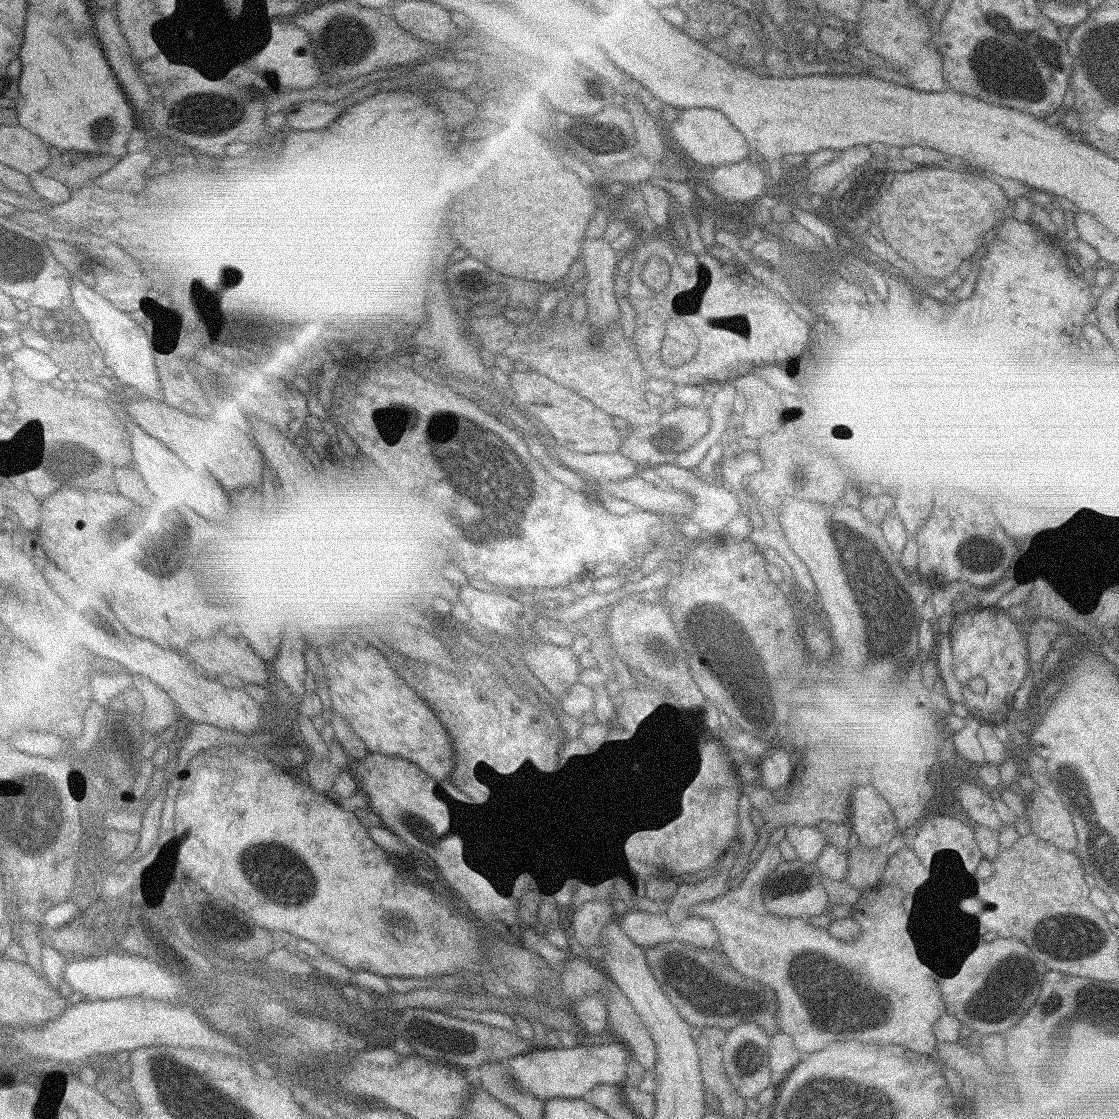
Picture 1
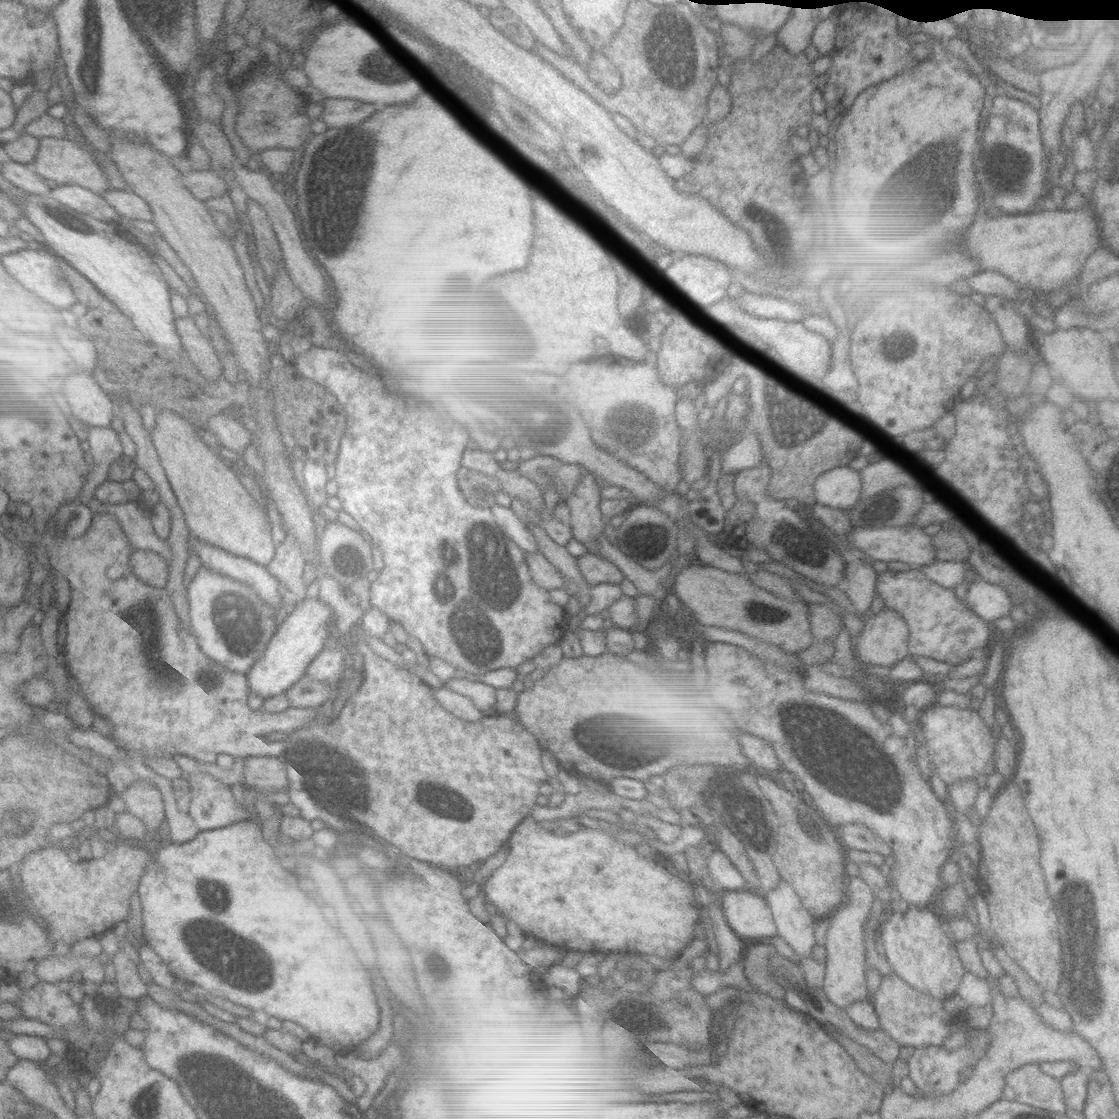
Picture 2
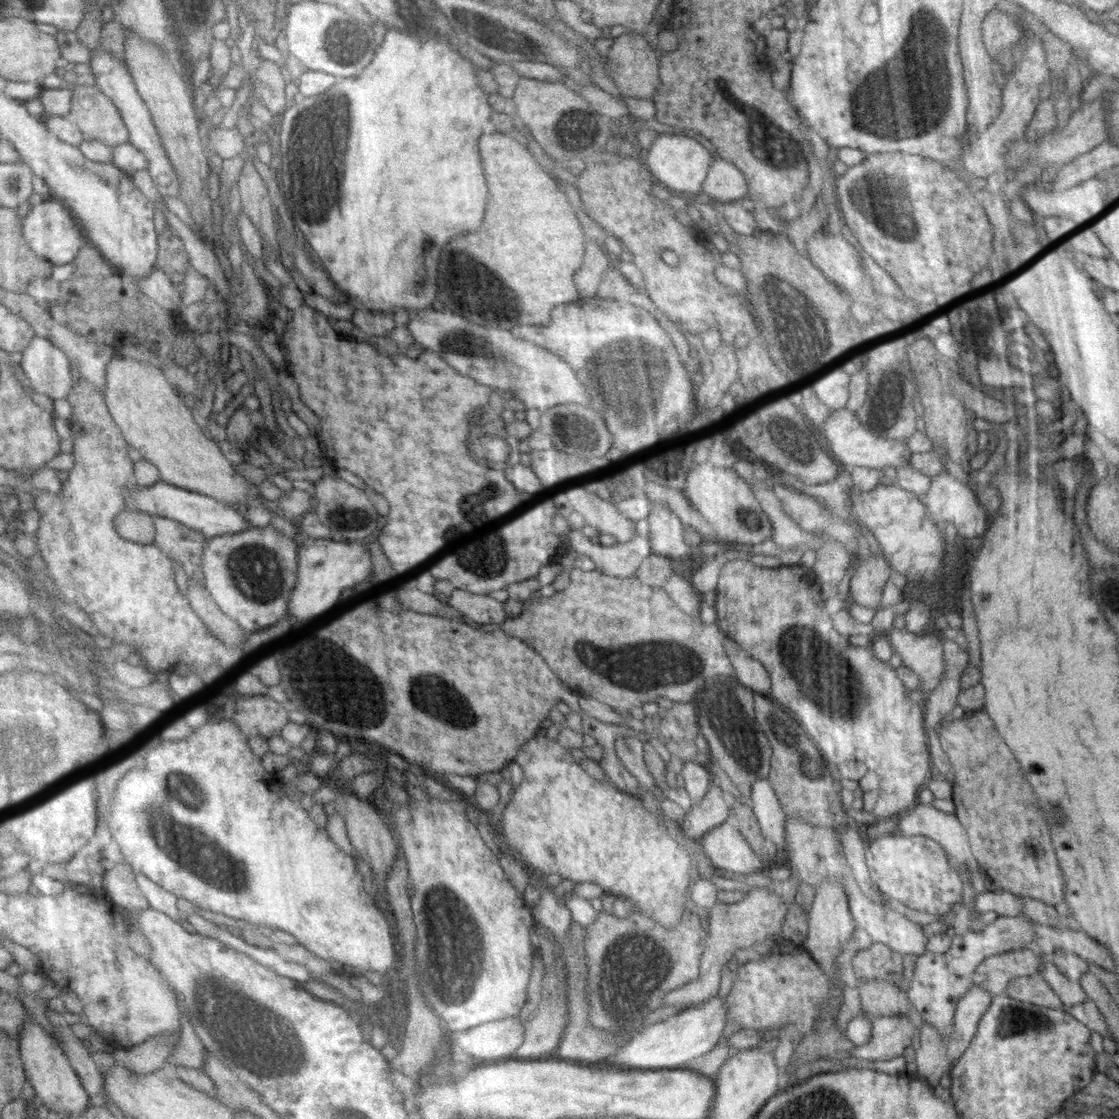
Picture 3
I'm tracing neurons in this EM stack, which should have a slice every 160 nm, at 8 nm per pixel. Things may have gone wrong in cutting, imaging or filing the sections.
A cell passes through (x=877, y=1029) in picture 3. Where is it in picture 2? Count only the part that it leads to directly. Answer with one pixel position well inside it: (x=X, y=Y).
(x=1017, y=1036)

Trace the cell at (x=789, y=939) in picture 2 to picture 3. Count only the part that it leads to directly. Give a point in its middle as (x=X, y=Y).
(x=769, y=815)

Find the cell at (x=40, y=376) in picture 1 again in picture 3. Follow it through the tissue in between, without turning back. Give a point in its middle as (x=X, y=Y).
(x=48, y=371)

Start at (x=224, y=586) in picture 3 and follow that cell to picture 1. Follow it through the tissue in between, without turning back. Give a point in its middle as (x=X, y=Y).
(x=167, y=476)

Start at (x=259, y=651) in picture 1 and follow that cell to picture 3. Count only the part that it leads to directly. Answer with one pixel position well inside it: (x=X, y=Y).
(x=326, y=566)

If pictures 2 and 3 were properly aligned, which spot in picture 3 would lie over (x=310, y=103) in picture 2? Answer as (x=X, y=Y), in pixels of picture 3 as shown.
(x=296, y=73)

